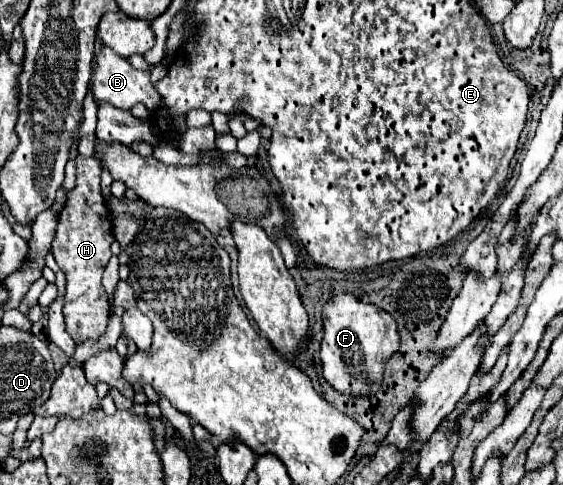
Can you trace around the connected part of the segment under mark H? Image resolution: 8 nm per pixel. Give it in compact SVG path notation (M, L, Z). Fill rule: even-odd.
M76 157L76 187L66 193L66 205L60 211L56 235L54 235L54 259L66 275L66 295L64 295L64 319L66 331L72 335L74 343L86 339L100 339L106 333L110 319L108 295L102 287L102 273L112 257L110 245L112 235L112 215L100 193L102 167L94 157Z

